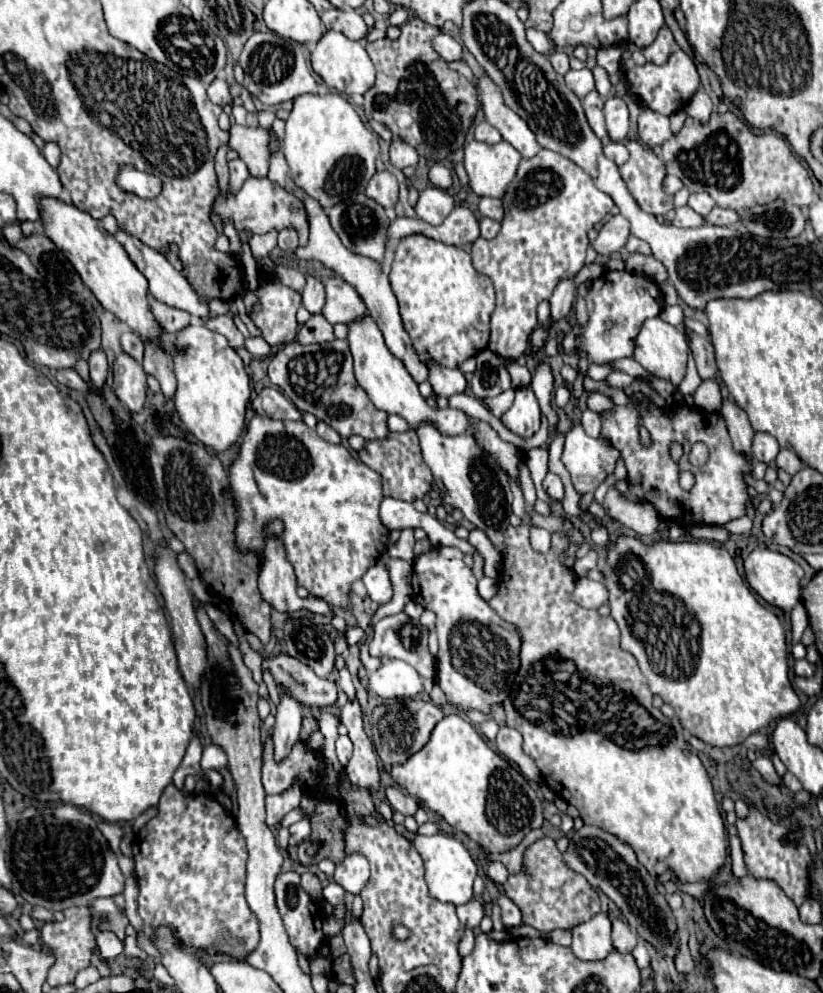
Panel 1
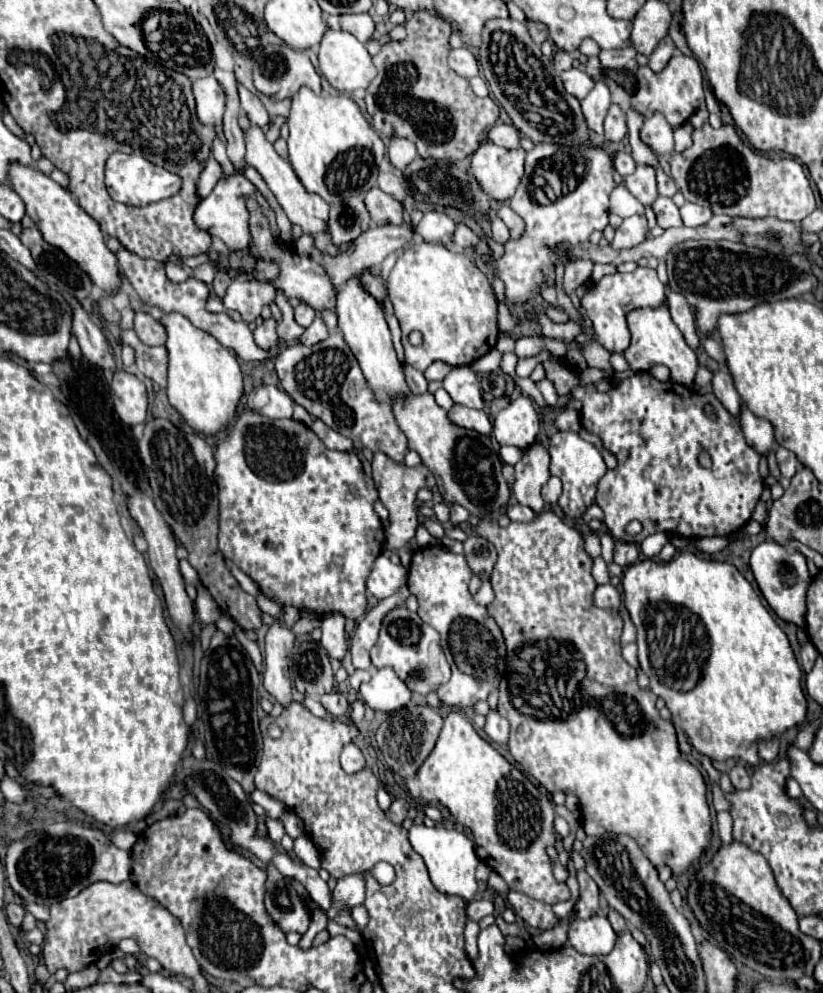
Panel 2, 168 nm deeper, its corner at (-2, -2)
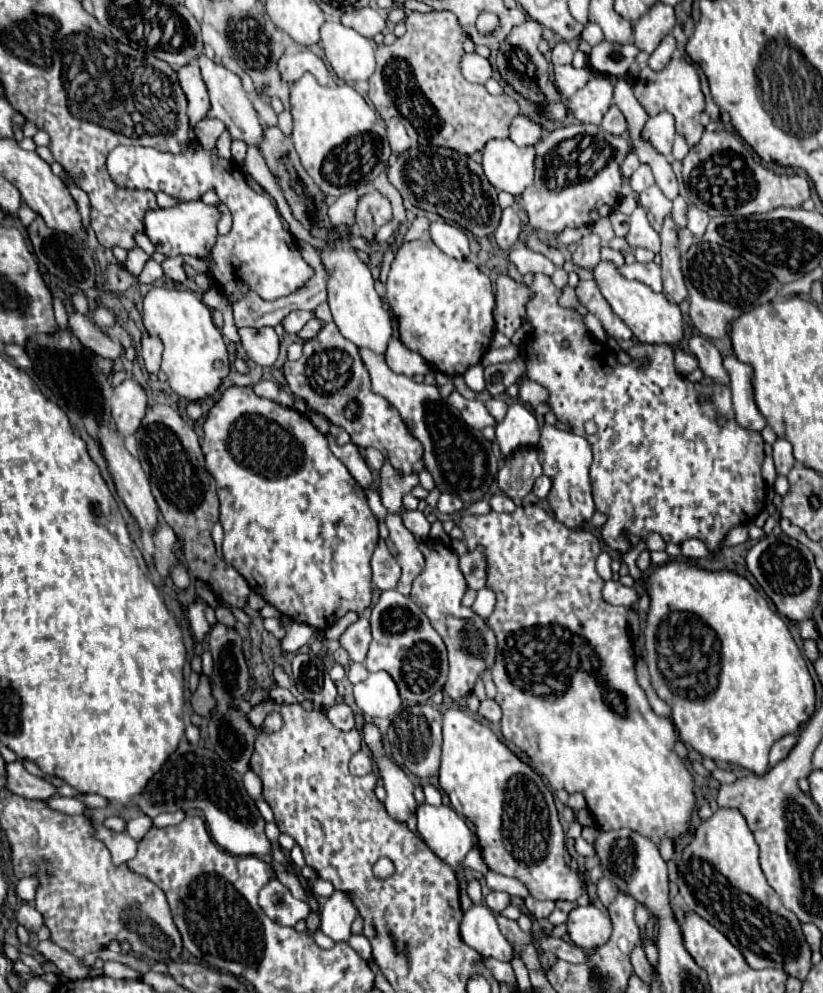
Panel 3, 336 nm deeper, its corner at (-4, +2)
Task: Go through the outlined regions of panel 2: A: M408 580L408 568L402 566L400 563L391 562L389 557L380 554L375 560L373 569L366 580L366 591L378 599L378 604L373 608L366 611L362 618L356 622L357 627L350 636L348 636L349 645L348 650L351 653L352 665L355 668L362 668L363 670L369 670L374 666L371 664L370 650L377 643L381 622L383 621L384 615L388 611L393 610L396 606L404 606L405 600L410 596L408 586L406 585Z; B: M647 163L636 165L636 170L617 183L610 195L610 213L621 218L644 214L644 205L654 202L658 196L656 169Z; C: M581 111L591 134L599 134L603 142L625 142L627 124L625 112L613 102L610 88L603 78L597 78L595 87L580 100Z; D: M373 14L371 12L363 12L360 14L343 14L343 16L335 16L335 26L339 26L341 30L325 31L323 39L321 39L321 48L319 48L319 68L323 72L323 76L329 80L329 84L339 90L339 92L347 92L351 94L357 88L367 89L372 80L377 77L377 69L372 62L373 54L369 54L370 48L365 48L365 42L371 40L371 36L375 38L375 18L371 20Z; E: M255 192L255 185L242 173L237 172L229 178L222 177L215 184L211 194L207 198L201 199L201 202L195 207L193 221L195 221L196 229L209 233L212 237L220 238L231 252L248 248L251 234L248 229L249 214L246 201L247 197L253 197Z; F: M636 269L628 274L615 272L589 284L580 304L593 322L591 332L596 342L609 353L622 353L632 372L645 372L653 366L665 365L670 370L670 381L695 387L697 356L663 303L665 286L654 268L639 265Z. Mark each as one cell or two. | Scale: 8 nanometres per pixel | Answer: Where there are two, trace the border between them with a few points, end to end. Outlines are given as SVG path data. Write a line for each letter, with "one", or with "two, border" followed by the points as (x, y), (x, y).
A: two, border (405, 585), (390, 596), (378, 601)
B: two, border (622, 182), (632, 194), (644, 204)
C: two, border (613, 102), (604, 117), (602, 139)
D: two, border (341, 30), (349, 31), (364, 44)
E: one
F: two, border (662, 303), (657, 305), (635, 305), (627, 311), (625, 316), (630, 338), (622, 352)

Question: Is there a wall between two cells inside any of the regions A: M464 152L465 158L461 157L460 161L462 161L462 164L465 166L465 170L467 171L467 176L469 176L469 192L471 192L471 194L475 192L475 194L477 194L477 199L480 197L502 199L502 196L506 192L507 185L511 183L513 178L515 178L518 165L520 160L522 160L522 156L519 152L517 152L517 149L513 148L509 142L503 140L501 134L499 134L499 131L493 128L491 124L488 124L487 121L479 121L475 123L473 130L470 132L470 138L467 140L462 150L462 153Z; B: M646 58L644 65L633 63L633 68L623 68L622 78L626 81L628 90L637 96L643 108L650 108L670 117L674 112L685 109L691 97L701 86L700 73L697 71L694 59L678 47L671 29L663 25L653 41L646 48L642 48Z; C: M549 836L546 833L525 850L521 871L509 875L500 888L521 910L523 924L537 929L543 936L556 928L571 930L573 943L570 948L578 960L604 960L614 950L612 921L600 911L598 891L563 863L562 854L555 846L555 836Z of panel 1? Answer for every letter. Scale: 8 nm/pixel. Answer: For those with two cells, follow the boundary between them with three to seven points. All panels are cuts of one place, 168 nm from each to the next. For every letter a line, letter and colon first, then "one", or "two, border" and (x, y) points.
A: two, border (470, 138), (487, 143), (494, 143), (502, 139)
B: two, border (678, 48), (662, 64), (651, 61), (647, 62)
C: two, border (599, 912), (582, 921), (571, 930)

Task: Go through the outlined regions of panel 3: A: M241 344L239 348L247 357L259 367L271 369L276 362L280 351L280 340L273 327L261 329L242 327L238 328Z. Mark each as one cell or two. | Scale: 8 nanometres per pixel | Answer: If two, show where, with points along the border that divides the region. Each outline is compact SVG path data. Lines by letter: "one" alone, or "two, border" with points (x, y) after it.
A: one

